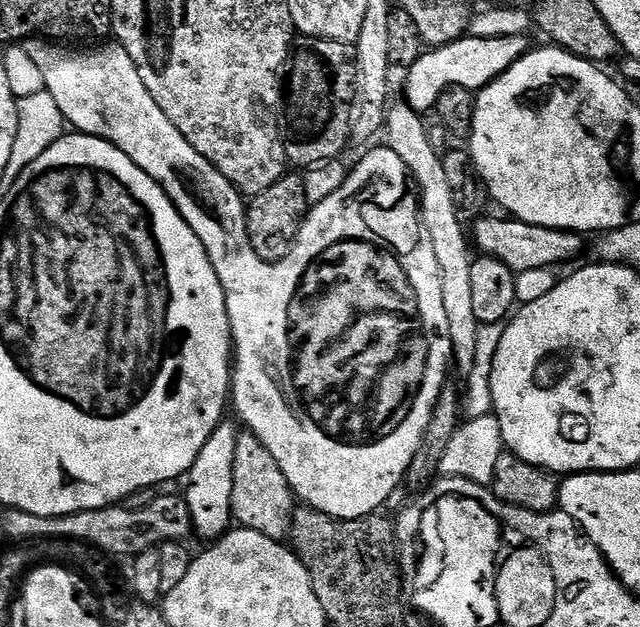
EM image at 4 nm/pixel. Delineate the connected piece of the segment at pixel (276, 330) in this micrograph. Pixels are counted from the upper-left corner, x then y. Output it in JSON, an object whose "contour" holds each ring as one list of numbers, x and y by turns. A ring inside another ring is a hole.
{"contour":[[31,38,25,41,24,47,28,50,36,67,42,71,46,92,56,98,56,106,60,106,63,121,70,124,71,129,88,136,99,136,110,144,115,144,144,174,148,174,170,197,170,201,176,205,179,214,188,222,188,226,200,238,216,274,220,278,220,286,226,295,226,309,230,319,230,334,232,337,232,408,238,411,240,419,246,423,245,427,254,433,260,442,264,442,266,449,276,458,280,470,284,470,284,478,288,478,290,488,295,497,305,507,315,508,324,514,328,514,337,520,355,520,361,516,373,516,378,508,406,478,406,471,416,458,416,450,420,450,421,438,418,437,418,422,424,422,420,418,432,418,432,406,436,406,436,398,442,389,442,383,448,379,446,367,451,367,454,351,452,350,452,338,450,337,450,323,448,313,444,311,444,297,440,291,440,262,436,262,436,250,432,250,432,238,428,238,428,230,422,225,420,211,420,197,411,176,408,166,404,166,400,154,389,146,382,148,371,147,366,157,355,168,351,167,346,174,346,181,324,202,313,205,307,211,306,218,302,222,302,228,294,239,292,250,283,260,277,260,275,264,262,260,252,250,248,230,246,229,246,213,239,210,234,212,234,196,236,190,204,159,198,151,191,146,168,122,164,110,156,106,156,98,148,94,140,74,136,70,136,62,128,58,128,50,124,50,117,42,106,42,101,46,90,46,87,52,73,52,73,47,63,46,58,42,51,42,45,38]]}

